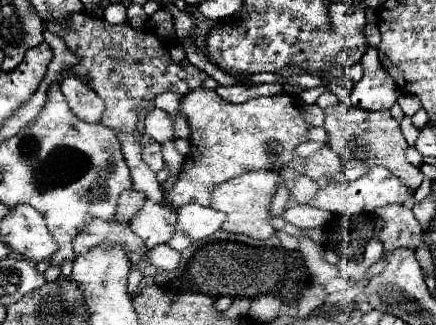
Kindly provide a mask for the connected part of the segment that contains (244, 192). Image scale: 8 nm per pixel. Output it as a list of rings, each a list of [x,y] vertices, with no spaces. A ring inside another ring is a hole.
[[[259,169],[259,171],[243,173],[235,179],[229,179],[225,183],[217,185],[211,191],[211,207],[227,213],[223,229],[229,233],[249,235],[253,239],[269,239],[275,233],[275,229],[267,223],[267,213],[269,213],[273,193],[277,191],[279,183],[281,183],[281,177],[277,173],[267,171],[267,169]]]

